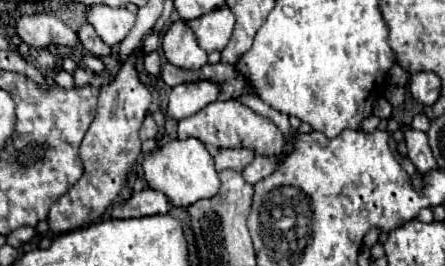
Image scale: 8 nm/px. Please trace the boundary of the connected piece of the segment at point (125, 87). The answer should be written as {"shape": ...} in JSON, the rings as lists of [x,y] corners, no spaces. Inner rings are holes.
{"shape":[[[131,56],[115,76],[115,82],[101,88],[97,116],[89,126],[79,148],[85,172],[79,178],[79,182],[73,184],[73,188],[69,188],[69,192],[65,192],[49,210],[47,222],[51,232],[55,234],[77,230],[97,222],[107,212],[109,204],[119,196],[129,168],[141,154],[139,128],[151,104],[151,92],[141,84],[133,62],[135,58]]]}

